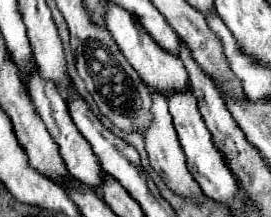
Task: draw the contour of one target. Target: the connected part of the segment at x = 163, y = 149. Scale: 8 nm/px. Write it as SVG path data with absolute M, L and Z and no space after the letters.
M148 88L150 92L150 98L152 98L152 108L150 108L150 126L146 128L146 132L142 132L144 136L144 142L146 142L146 152L148 152L148 158L150 158L150 166L160 174L160 178L176 192L176 194L182 194L182 196L194 196L198 200L204 200L204 194L198 186L198 182L192 178L192 174L188 172L186 168L186 158L182 154L182 148L178 144L178 138L174 134L174 126L172 126L172 116L168 112L168 100L166 96L158 94L154 88Z

